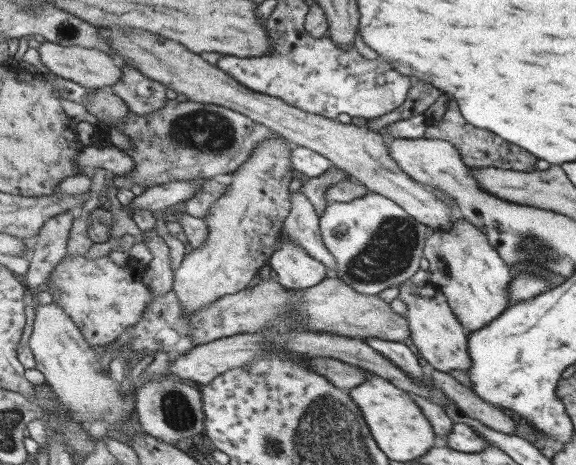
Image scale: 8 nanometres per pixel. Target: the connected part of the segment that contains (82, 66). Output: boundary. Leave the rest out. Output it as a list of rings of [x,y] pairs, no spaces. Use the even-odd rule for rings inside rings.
[[[51,41],[43,42],[37,49],[42,64],[46,65],[55,75],[74,81],[86,90],[101,89],[104,86],[113,86],[121,80],[122,68],[116,64],[112,56],[96,48],[84,46],[63,46]]]

